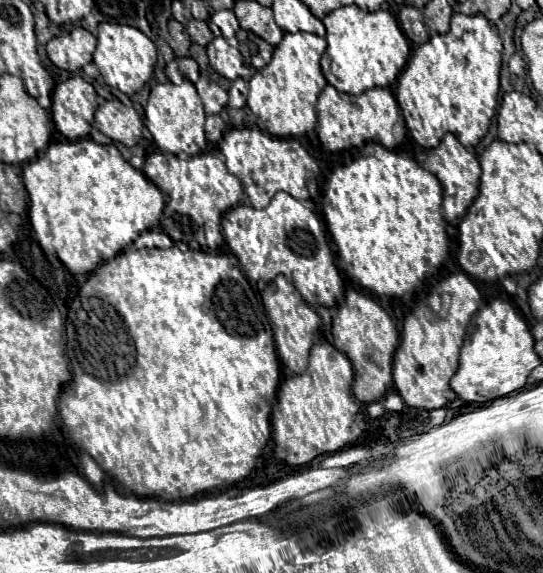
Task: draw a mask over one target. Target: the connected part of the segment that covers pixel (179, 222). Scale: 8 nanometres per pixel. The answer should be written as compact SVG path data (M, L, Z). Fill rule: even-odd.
M155 151L147 157L143 173L159 185L165 197L165 213L161 217L163 231L173 241L183 241L203 251L217 251L223 243L221 217L227 209L239 205L243 197L241 181L227 171L225 163L209 153L179 159L177 155Z

